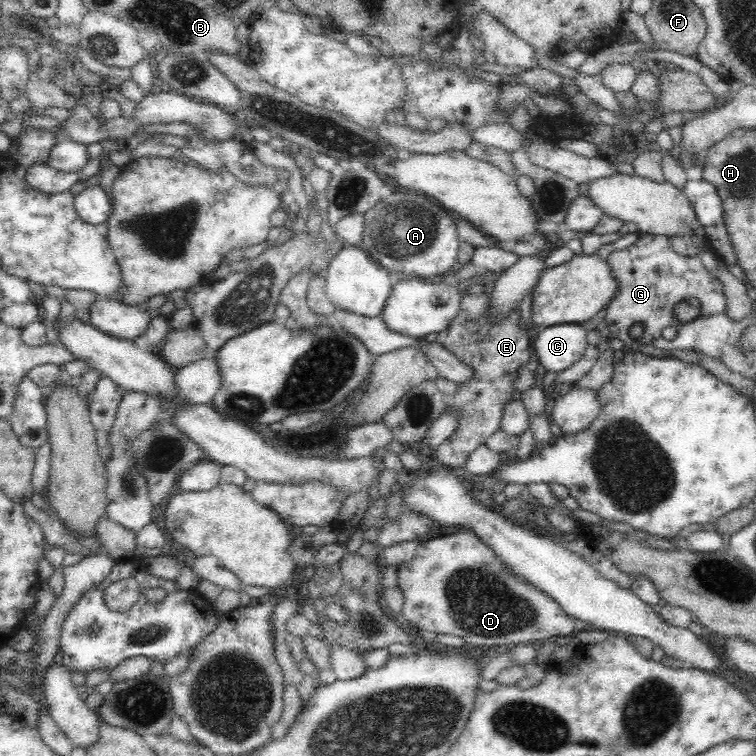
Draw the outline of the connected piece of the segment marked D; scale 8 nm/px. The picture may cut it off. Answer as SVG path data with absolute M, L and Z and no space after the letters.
M462 529L448 536L419 542L416 556L397 566L397 569L396 585L404 596L400 620L410 622L416 630L452 634L472 645L498 649L518 643L542 643L550 636L577 632L574 618L570 618L551 596L512 573L493 550L480 542L470 530Z

